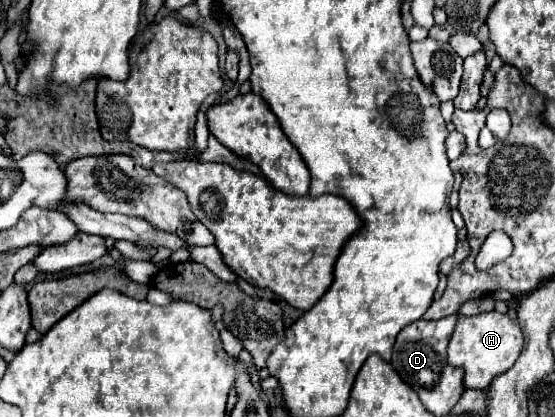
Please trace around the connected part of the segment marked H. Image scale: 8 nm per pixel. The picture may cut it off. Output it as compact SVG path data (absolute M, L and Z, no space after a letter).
M481 312L475 316L461 316L449 340L449 362L465 370L465 386L485 390L495 376L509 370L523 350L523 332L515 318L499 312Z

